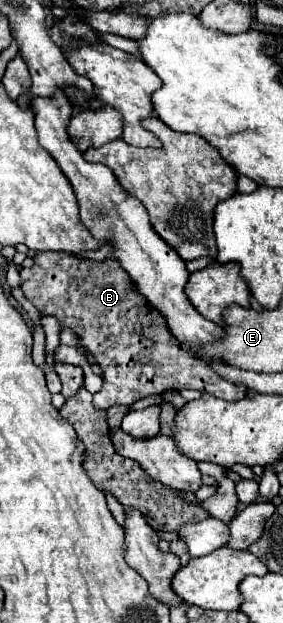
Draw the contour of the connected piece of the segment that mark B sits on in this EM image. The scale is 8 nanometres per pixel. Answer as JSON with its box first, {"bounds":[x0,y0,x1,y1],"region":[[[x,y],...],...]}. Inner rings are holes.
{"bounds":[21,251,247,409],"region":[[[53,251],[37,253],[35,263],[31,267],[23,267],[21,279],[23,279],[21,289],[25,297],[41,311],[41,315],[51,315],[59,321],[61,329],[71,329],[79,337],[81,345],[101,365],[103,387],[99,393],[93,395],[93,405],[97,409],[109,409],[113,405],[129,407],[139,399],[161,395],[169,389],[177,389],[177,391],[197,389],[201,393],[209,393],[225,401],[239,401],[247,397],[247,387],[229,383],[227,379],[215,375],[215,371],[211,371],[207,363],[203,363],[201,359],[195,359],[191,351],[181,347],[181,343],[173,337],[171,329],[167,327],[165,317],[137,291],[129,273],[121,267],[117,259],[93,261],[77,255],[55,255]]]}

